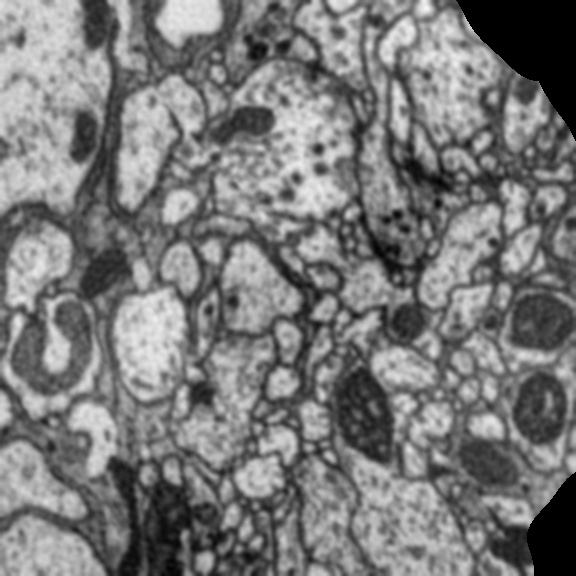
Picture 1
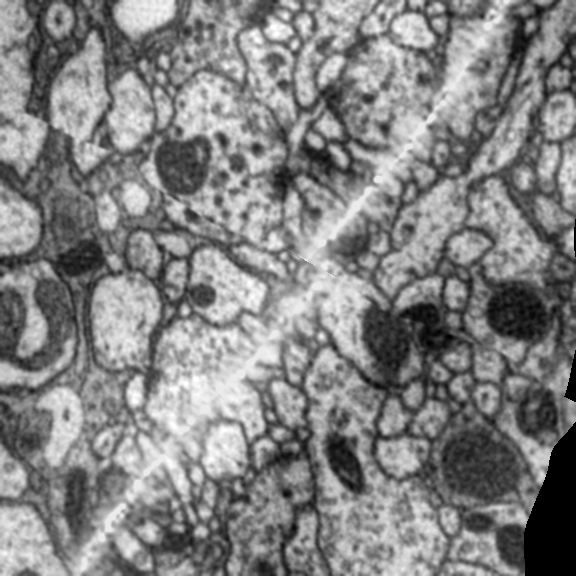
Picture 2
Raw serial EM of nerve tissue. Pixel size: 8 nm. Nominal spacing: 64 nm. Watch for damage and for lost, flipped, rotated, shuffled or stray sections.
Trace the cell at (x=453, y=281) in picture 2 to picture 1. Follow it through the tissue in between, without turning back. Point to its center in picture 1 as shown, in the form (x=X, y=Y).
(x=505, y=291)

